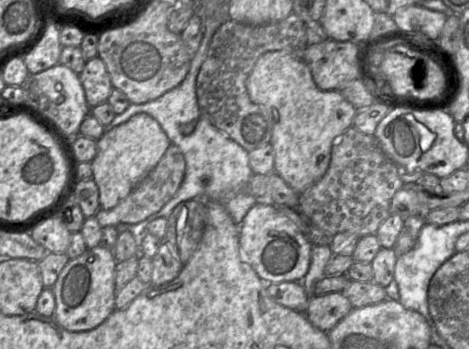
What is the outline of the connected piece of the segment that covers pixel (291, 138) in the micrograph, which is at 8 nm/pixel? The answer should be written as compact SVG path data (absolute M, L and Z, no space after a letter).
M284 50L262 54L246 80L246 88L250 99L266 110L272 124L274 172L300 194L326 173L332 147L352 126L357 109L340 91L319 89L301 55Z

